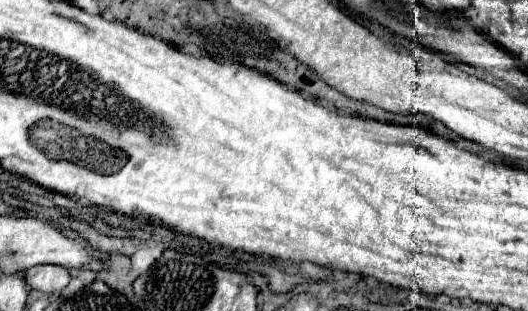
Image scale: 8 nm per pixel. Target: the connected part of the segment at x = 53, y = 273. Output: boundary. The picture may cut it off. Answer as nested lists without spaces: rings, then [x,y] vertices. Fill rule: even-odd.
[[[36,265],[24,271],[26,283],[44,293],[58,293],[70,281],[70,271],[60,265]]]

